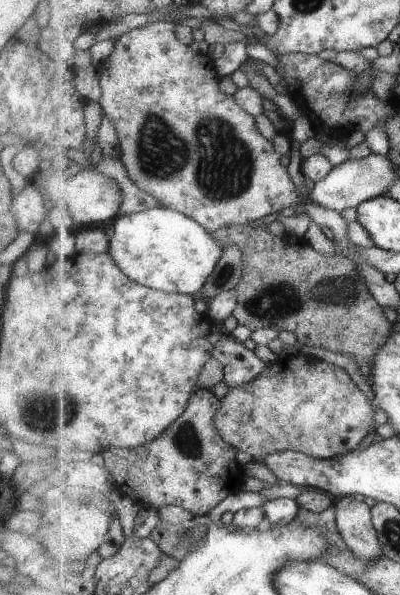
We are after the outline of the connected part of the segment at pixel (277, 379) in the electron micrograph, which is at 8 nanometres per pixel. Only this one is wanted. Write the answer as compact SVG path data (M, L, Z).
M300 352L295 355L288 353L288 355L279 357L276 361L268 364L264 371L253 381L234 388L228 387L228 392L221 399L220 410L215 414L215 427L220 433L220 436L223 437L224 442L227 442L242 452L250 454L257 461L258 459L264 458L267 454L277 453L283 450L293 450L315 459L336 458L337 456L350 454L352 451L360 449L360 443L364 441L364 437L368 437L368 434L376 432L378 427L376 425L376 409L378 407L376 401L370 399L368 396L368 394L364 393L358 387L358 383L354 383L354 379L350 377L350 373L346 369L342 369L338 365L332 365L328 361L321 361L320 359L301 354Z

